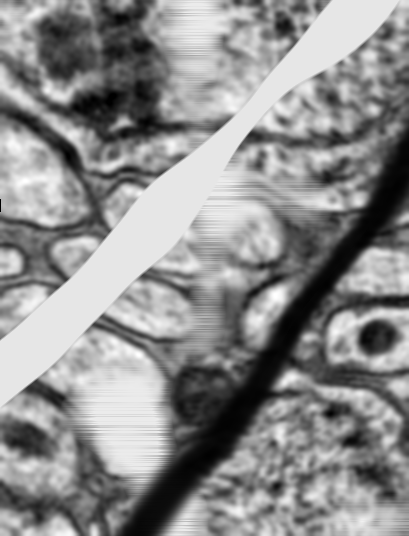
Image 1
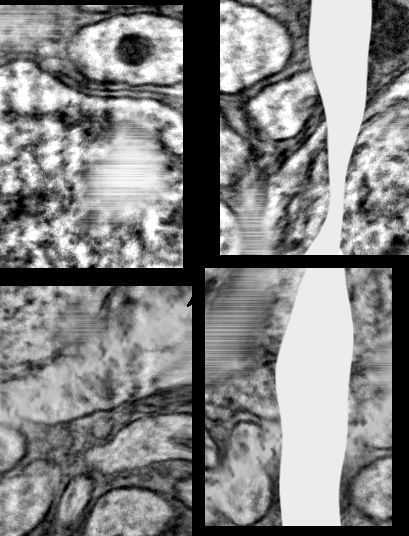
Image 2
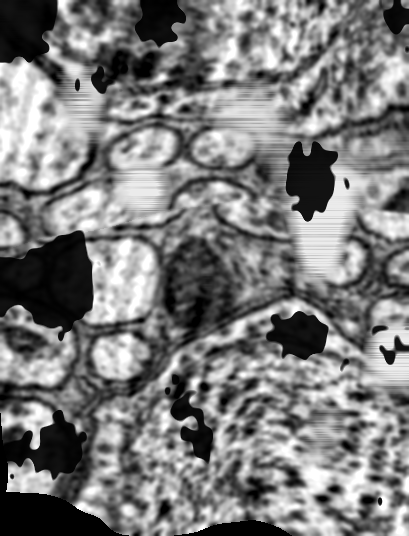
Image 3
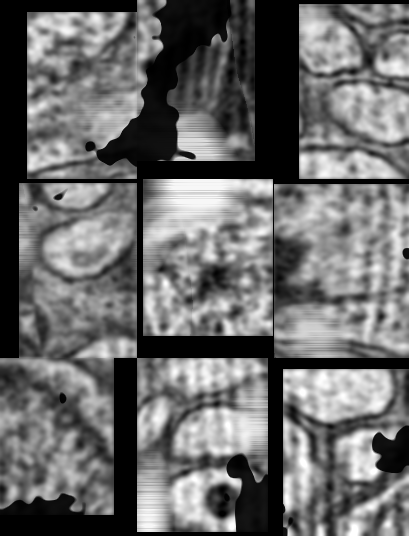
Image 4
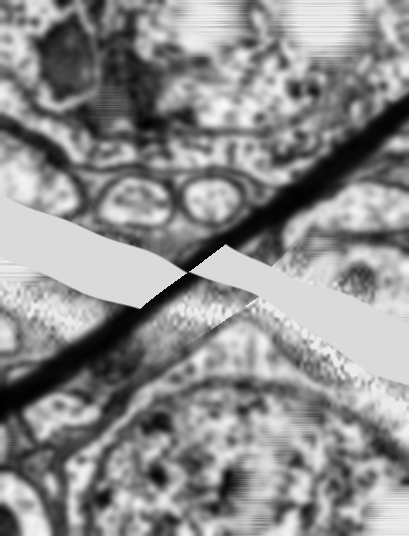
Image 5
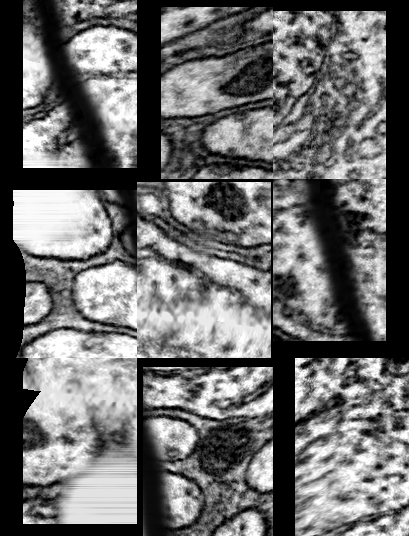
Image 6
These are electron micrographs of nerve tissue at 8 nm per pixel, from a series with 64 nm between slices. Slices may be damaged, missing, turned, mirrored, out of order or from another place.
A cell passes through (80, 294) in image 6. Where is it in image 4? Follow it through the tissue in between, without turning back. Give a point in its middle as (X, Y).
(383, 115)

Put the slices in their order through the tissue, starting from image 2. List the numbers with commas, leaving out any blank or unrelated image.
2, 4, 5, 1, 3, 6

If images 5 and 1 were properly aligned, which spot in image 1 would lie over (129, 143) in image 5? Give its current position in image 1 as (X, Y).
(127, 142)

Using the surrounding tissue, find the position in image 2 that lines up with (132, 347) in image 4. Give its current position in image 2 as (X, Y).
(29, 69)

